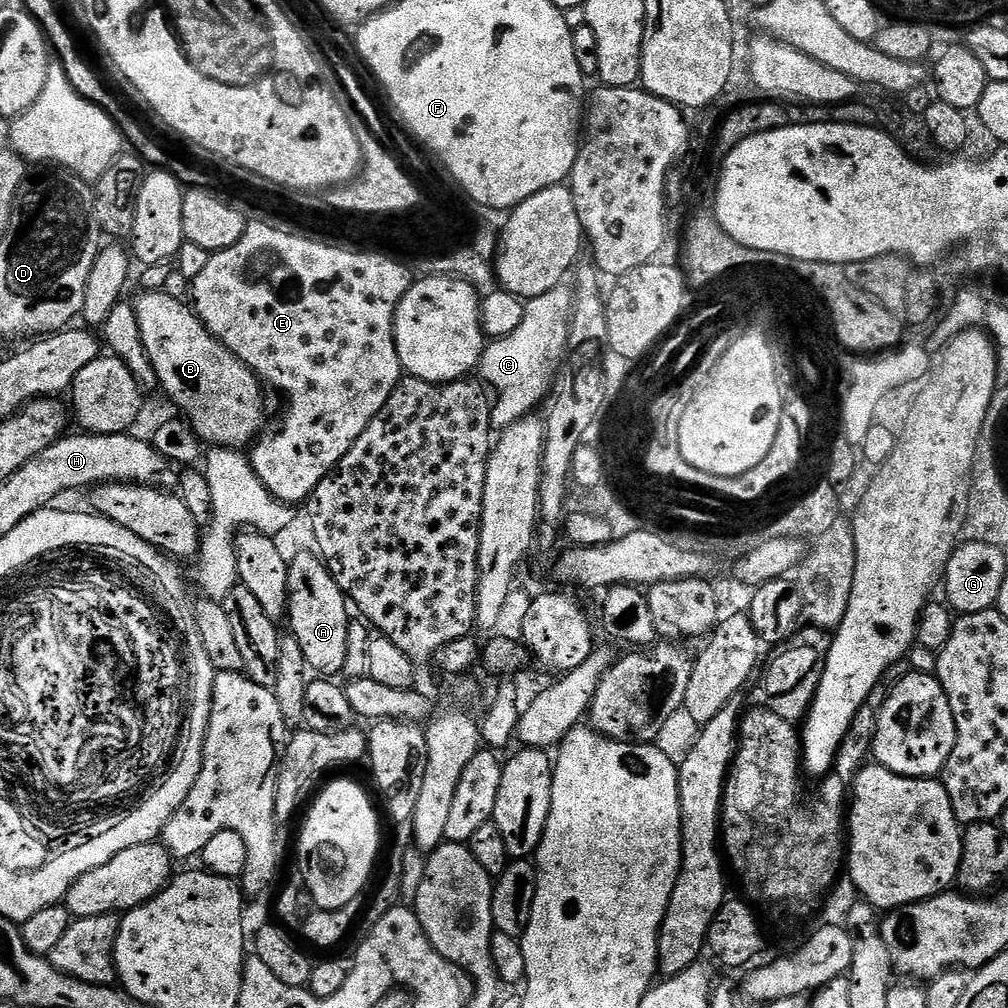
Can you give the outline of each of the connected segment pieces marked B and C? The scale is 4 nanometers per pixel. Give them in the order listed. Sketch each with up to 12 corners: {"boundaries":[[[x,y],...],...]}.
{"boundaries":[[[141,291],[162,392],[205,445],[265,427],[260,377],[184,300]],[[571,287],[524,305],[478,376],[503,430],[548,399],[568,351]]]}

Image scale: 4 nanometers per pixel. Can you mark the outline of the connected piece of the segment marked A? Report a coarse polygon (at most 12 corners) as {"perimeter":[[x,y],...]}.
{"perimeter":[[315,551],[288,566],[290,635],[309,669],[346,666],[350,601]]}

